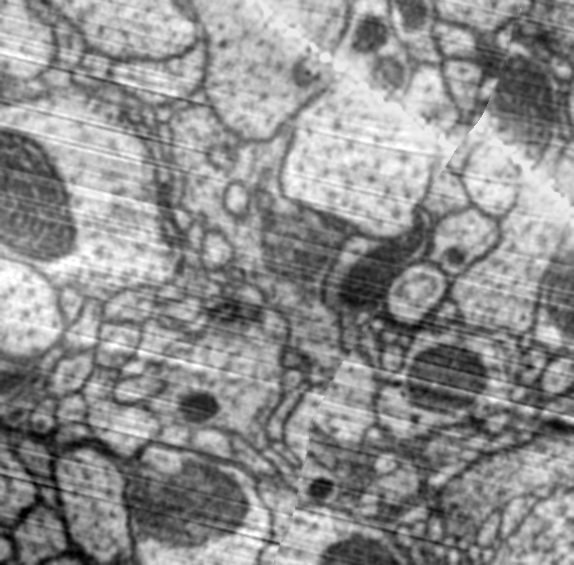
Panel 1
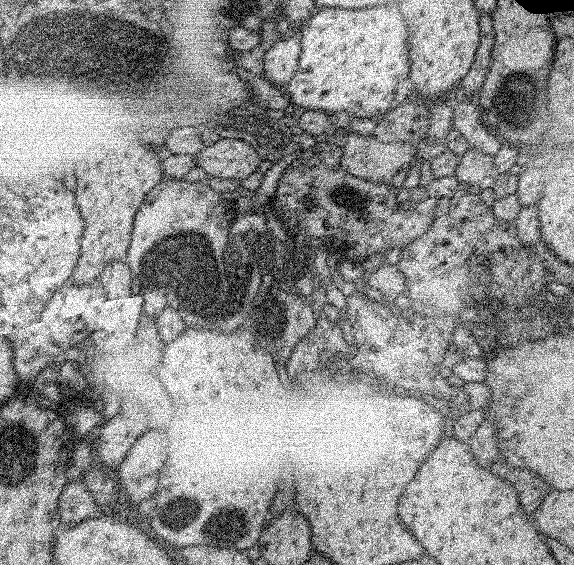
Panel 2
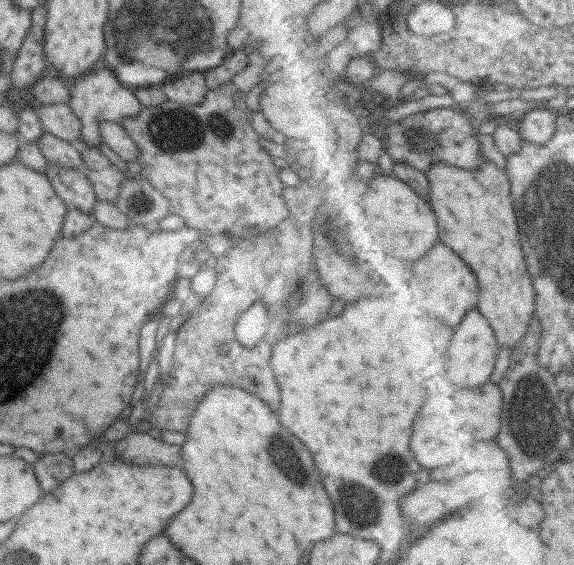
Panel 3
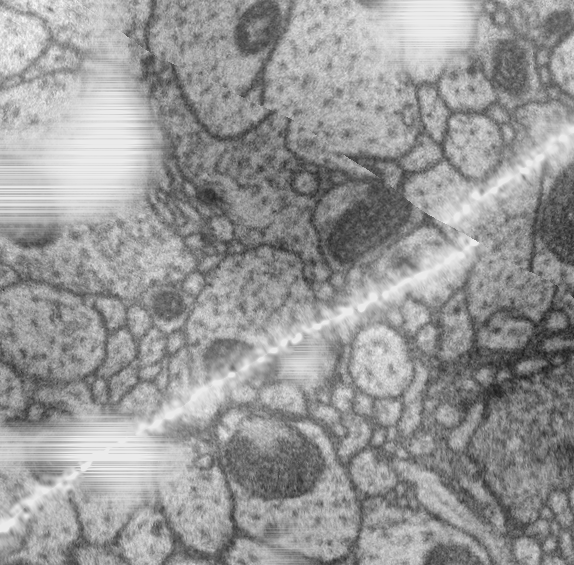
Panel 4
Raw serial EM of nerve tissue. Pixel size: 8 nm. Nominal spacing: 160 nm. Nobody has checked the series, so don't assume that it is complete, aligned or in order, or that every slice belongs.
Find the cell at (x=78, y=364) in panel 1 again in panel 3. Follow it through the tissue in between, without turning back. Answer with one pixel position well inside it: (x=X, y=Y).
(x=58, y=152)

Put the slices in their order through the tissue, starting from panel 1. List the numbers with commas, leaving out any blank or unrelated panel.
1, 3, 4, 2

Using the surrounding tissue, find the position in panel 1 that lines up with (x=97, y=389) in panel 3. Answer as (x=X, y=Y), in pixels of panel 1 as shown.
(x=100, y=151)

